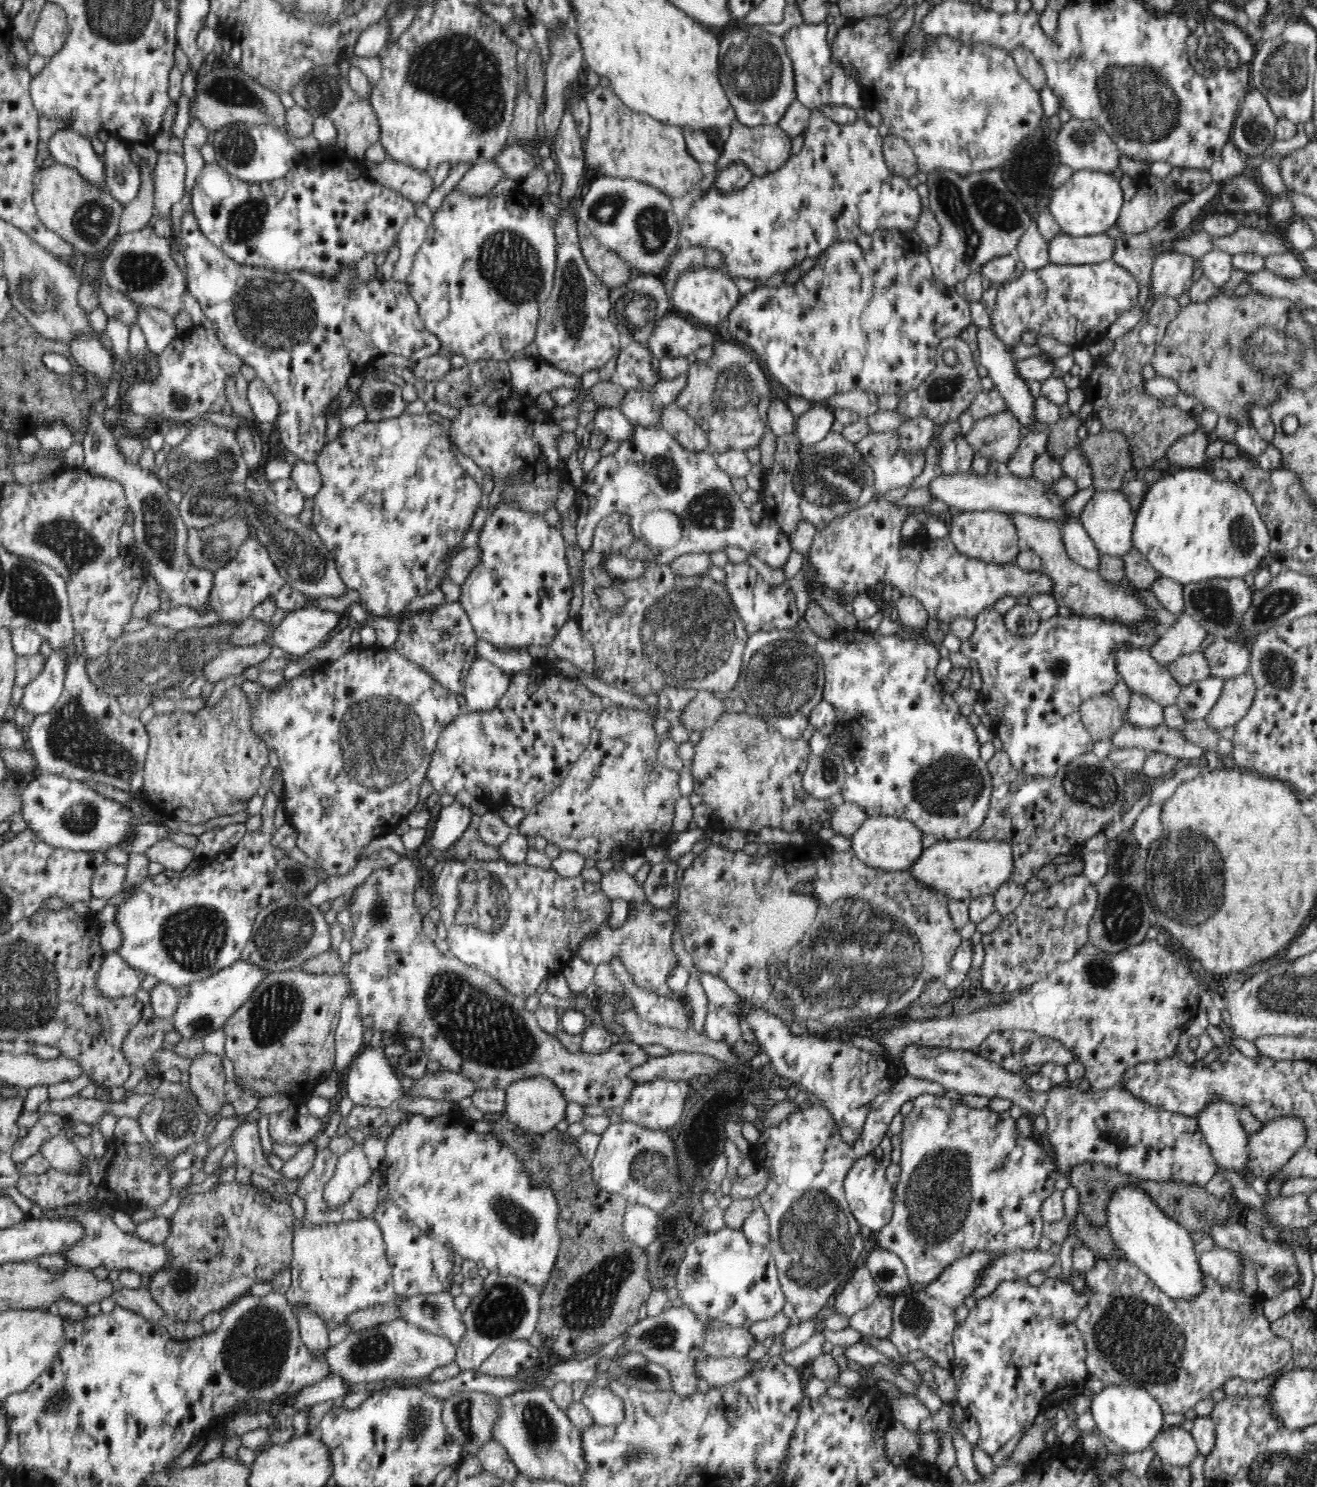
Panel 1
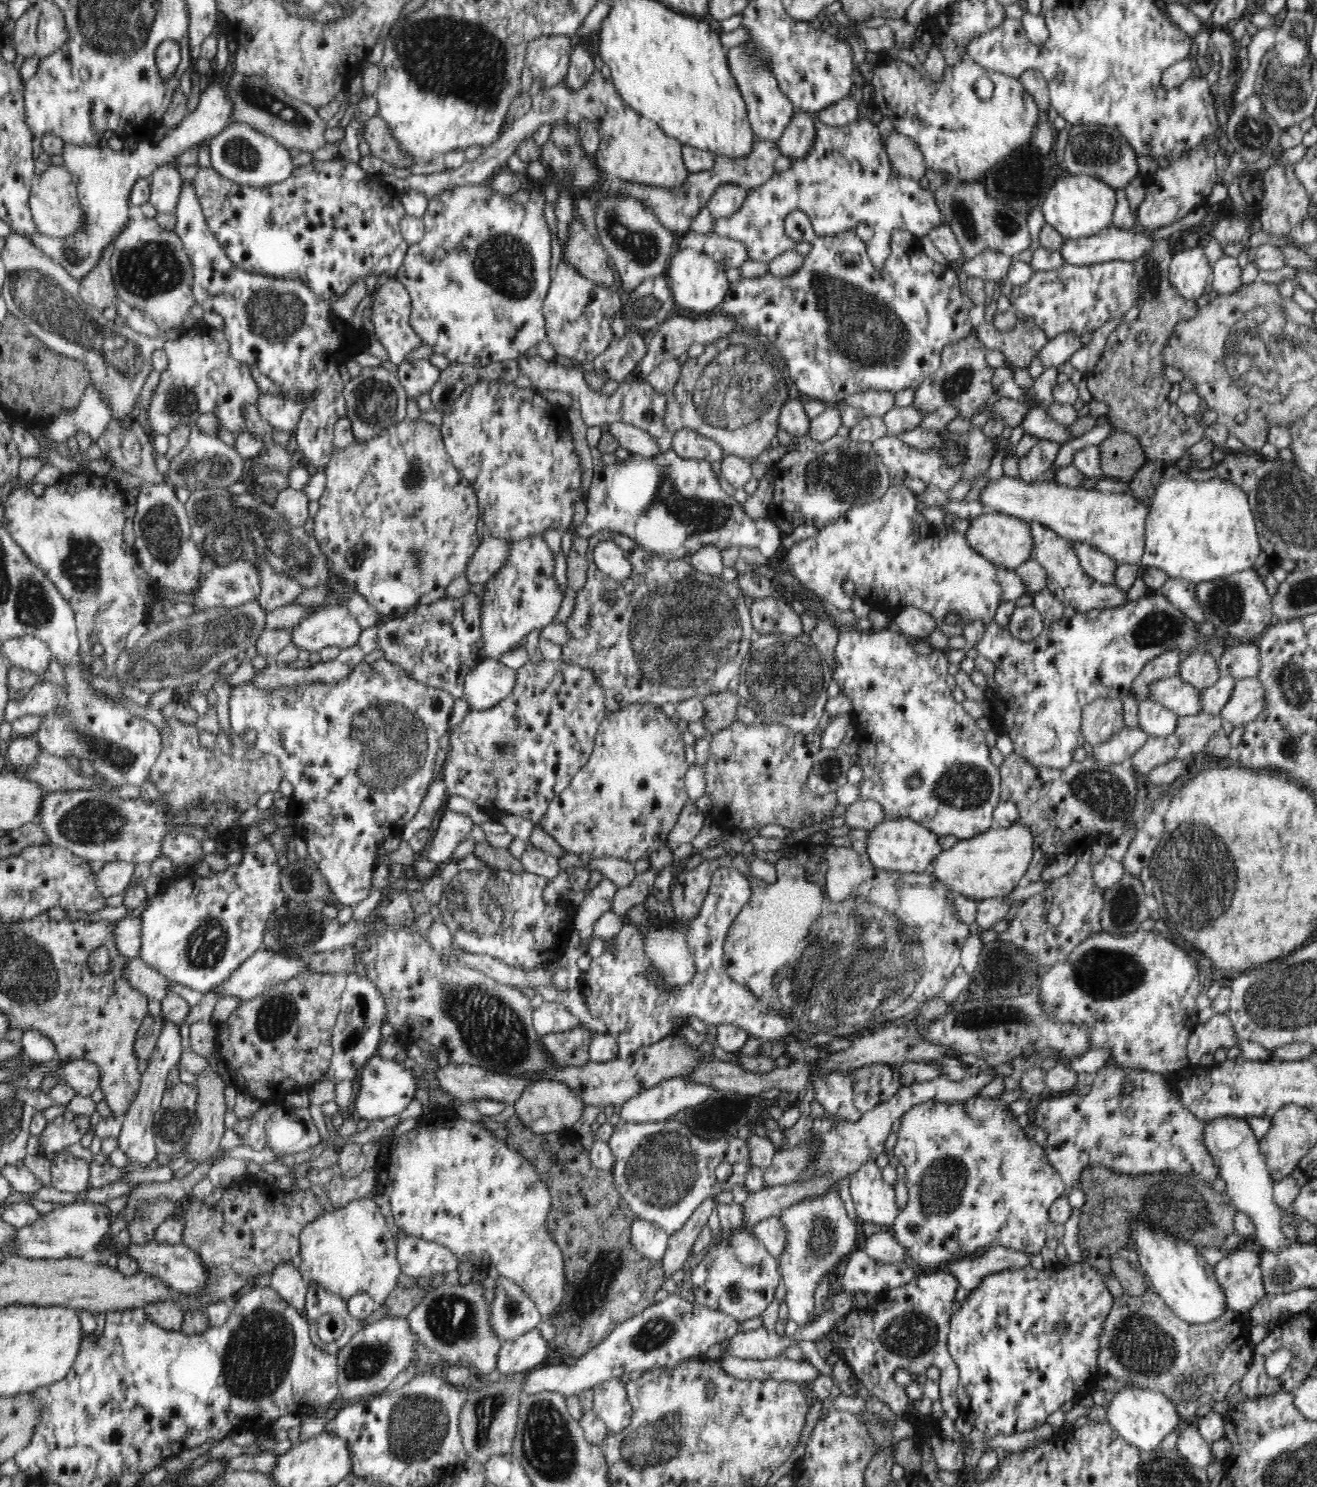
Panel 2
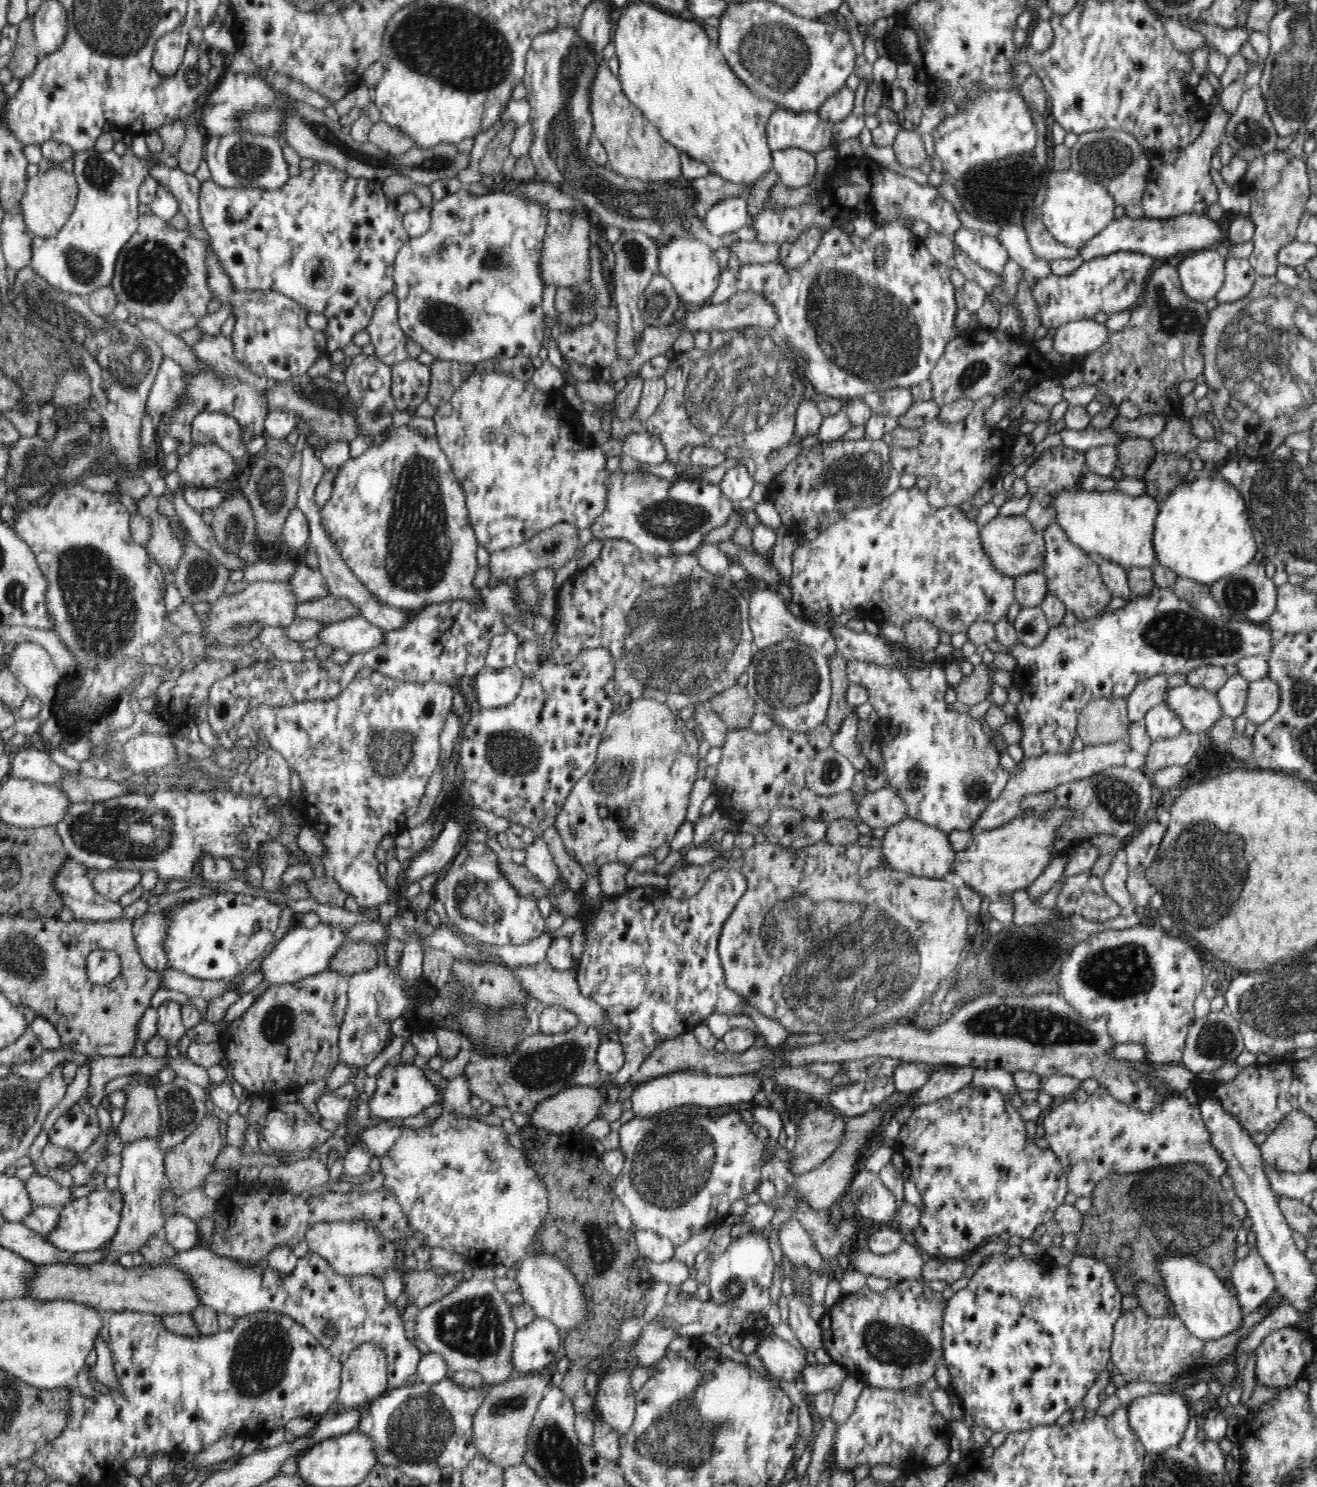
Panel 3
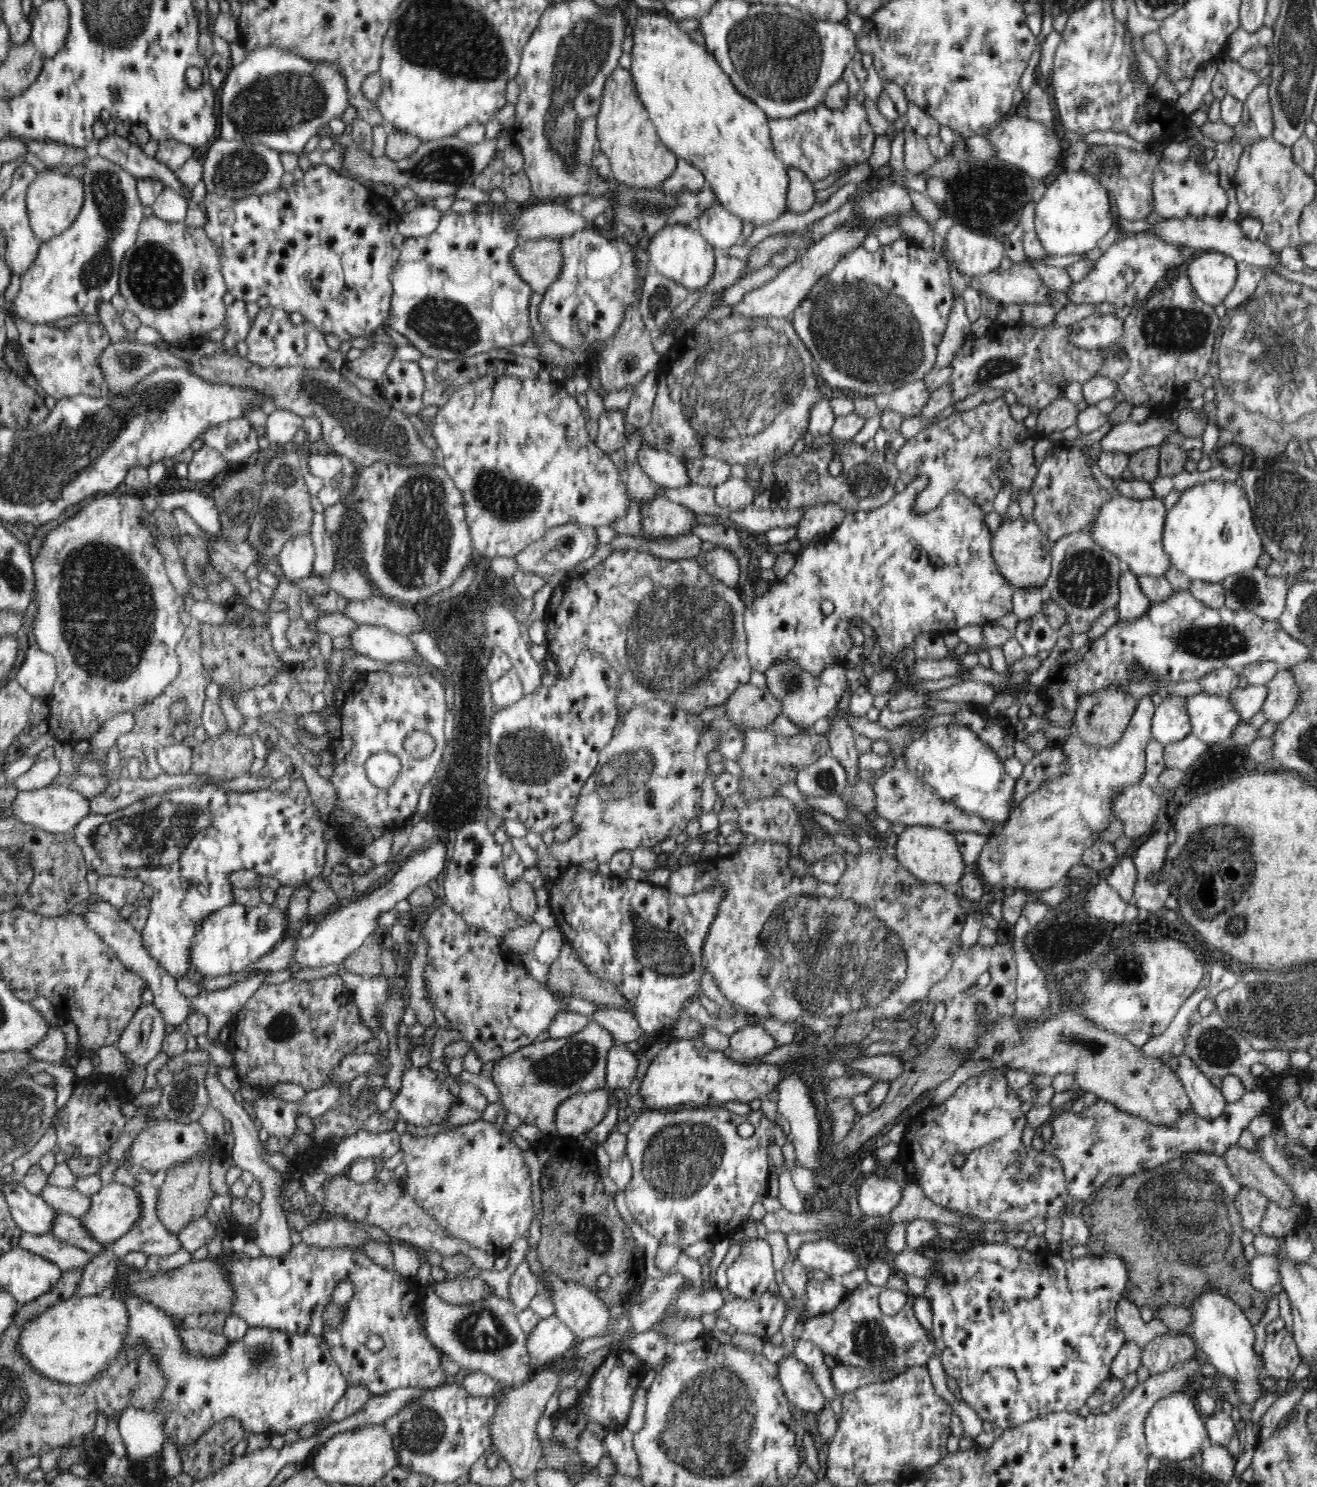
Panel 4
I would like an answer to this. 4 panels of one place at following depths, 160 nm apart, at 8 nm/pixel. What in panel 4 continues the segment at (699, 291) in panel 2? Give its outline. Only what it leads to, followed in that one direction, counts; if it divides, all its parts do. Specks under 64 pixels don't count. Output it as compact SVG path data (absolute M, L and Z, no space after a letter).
M674 224L662 228L649 240L648 255L650 264L659 274L676 281L680 286L686 288L689 293L708 286L708 282L714 278L716 266L716 251L701 235L700 232L690 229L690 226Z

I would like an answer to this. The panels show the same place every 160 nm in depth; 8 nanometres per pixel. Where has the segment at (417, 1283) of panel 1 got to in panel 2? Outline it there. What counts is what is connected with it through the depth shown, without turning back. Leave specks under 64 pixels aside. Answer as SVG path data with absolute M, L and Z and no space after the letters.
M399 1231L397 1260L402 1273L416 1278L419 1283L436 1283L450 1272L456 1271L458 1258L442 1245L432 1243Z

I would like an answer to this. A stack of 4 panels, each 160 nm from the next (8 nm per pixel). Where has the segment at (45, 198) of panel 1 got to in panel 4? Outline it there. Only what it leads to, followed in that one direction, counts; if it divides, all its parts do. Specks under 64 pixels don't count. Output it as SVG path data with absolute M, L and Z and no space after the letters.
M52 170L36 175L26 192L26 206L29 224L35 238L41 243L59 236L76 220L84 204L84 183L73 174L58 174Z

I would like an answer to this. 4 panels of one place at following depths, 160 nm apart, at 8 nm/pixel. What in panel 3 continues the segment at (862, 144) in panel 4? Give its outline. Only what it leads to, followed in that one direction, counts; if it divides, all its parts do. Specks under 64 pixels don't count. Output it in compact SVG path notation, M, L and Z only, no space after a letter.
M867 80L858 82L855 90L855 105L852 112L846 118L838 122L828 122L820 120L817 111L812 111L809 114L788 114L787 112L774 112L768 118L766 124L766 138L770 150L788 149L788 148L801 148L806 152L813 152L815 155L822 150L828 148L836 149L839 144L848 138L858 138L864 130L864 118L866 118L866 106L864 102L866 98L871 96L870 89L868 88Z

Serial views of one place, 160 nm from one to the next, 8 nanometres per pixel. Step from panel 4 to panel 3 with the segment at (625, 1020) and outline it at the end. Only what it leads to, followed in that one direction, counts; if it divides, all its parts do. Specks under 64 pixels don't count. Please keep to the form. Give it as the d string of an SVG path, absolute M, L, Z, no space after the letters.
M545 960L534 965L517 966L512 971L518 977L518 981L520 981L520 985L523 986L525 992L534 1000L538 1001L541 1006L563 1006L574 1012L574 1014L577 1014L579 1022L582 1024L597 1027L602 1031L605 1030L604 1028L612 1026L616 1033L620 1033L618 1032L618 1027L610 1022L610 1017L606 1017L606 1011L602 1009L602 1006L590 998L585 998L580 993L576 971L559 971L558 969L552 968Z

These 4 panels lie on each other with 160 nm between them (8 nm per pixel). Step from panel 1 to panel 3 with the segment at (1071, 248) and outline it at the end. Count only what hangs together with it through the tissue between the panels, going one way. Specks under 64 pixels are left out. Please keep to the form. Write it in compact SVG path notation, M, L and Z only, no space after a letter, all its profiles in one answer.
M1189 213L1169 219L1149 219L1145 216L1132 219L1124 216L1121 219L1111 220L1106 228L1088 240L1078 252L1084 261L1118 252L1136 252L1163 261L1178 254L1196 252L1208 249L1210 246L1223 248L1230 244L1234 243L1229 240L1227 230L1224 230L1218 221L1210 219L1206 213Z

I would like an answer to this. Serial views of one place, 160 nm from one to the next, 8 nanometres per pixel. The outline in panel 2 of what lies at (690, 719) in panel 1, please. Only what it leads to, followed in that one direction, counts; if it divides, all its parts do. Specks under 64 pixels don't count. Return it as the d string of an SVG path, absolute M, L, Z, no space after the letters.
M727 689L713 695L703 694L702 702L705 709L702 722L706 730L712 735L739 721L737 709L742 702L738 692Z

